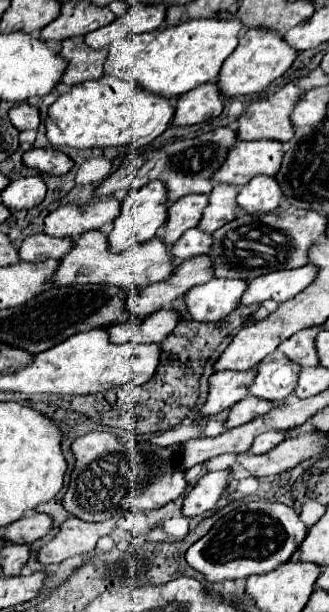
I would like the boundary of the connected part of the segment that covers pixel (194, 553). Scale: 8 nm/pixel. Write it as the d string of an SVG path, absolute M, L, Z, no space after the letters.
M249 501L223 515L205 537L187 549L185 559L209 583L245 579L253 573L269 573L287 563L305 535L307 527L291 507L271 501Z

